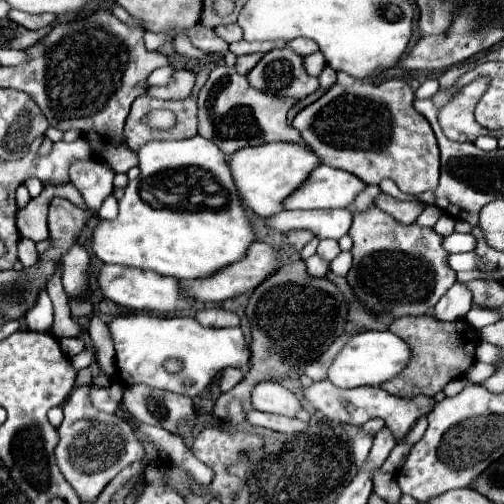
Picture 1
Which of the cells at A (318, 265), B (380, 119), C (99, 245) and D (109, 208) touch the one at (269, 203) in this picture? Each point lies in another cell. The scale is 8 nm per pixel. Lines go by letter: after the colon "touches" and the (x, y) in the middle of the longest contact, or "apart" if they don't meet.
A: apart
B: touches (314, 152)
C: touches (234, 183)
D: apart

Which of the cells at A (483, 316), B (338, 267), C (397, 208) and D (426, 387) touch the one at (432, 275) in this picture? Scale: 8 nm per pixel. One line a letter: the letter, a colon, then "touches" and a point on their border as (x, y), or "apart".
A: apart
B: touches (351, 262)
C: touches (392, 216)
D: touches (411, 316)

